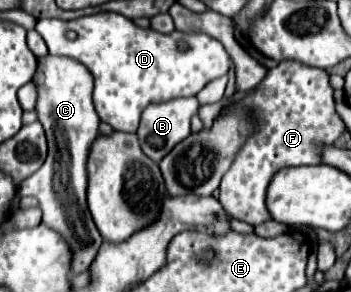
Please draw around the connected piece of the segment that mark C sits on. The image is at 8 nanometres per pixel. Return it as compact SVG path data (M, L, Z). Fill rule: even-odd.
M47 54L47 56L37 58L37 70L33 76L33 84L37 86L37 94L39 94L35 112L47 134L49 156L47 156L47 162L43 164L43 168L39 168L33 176L29 176L27 180L23 180L19 184L19 196L35 196L39 200L39 206L43 210L43 222L49 228L57 230L69 242L69 246L73 250L73 274L81 274L91 266L91 262L103 242L103 238L97 232L97 226L87 210L87 198L85 198L87 154L89 154L91 142L99 134L99 116L97 116L97 112L93 108L93 100L91 100L93 76L89 74L89 70L85 66L81 66L81 62L73 62L71 58L57 58L53 54Z

